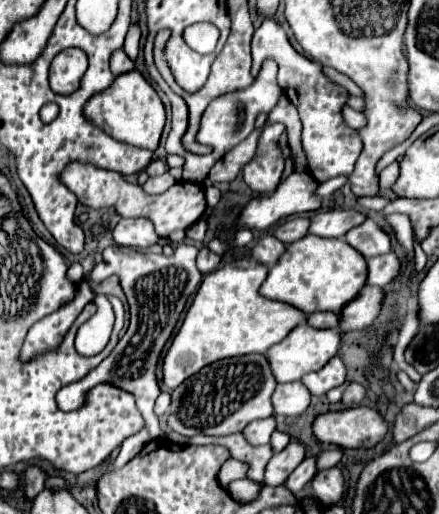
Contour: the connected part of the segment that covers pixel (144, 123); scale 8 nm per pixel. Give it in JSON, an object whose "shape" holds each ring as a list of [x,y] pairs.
{"shape":[[[137,68],[119,74],[107,90],[101,90],[101,94],[93,94],[91,106],[85,106],[83,114],[95,128],[105,130],[111,138],[147,150],[155,150],[159,146],[159,138],[165,126],[165,106]]]}

